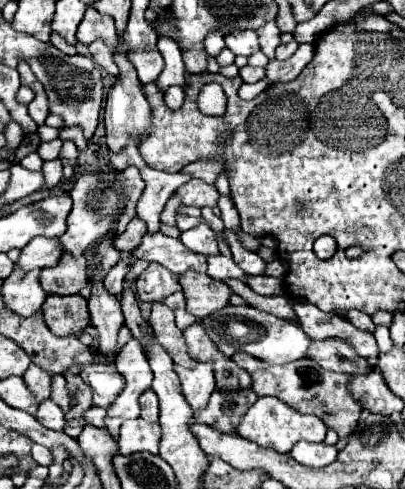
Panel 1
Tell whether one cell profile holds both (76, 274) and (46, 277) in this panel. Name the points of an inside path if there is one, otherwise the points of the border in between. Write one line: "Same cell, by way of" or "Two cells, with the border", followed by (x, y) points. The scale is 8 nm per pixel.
Same cell, by way of (61, 275)

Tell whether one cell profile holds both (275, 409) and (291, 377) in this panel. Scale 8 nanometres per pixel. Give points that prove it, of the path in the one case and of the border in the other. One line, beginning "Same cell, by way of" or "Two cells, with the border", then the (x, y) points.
Two cells, with the border (259, 396), (274, 396), (302, 413), (317, 415), (324, 421), (327, 428)

